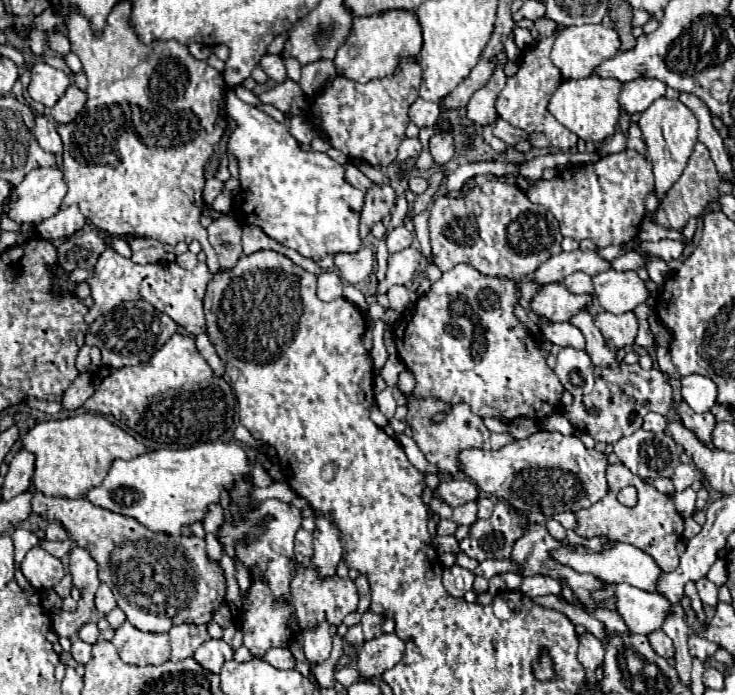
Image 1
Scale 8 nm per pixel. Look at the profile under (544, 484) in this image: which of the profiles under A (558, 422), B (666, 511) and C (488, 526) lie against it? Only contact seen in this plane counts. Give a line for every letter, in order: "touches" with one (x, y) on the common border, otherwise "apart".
A: touches (556, 431)
B: touches (603, 497)
C: touches (508, 503)

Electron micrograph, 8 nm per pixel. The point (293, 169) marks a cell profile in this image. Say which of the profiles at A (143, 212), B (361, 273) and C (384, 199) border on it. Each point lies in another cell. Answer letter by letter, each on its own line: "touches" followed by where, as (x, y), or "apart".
A: touches (224, 104)
B: touches (348, 252)
C: touches (363, 200)

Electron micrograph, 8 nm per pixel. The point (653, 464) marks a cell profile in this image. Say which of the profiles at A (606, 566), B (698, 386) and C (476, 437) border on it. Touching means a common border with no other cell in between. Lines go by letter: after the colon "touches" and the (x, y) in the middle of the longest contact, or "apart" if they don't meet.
A: apart
B: apart
C: apart

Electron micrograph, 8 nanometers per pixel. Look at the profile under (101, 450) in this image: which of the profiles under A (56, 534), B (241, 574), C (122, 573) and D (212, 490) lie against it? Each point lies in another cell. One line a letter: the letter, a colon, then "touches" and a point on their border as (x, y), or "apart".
A: apart
B: apart
C: touches (58, 495)
D: touches (110, 468)

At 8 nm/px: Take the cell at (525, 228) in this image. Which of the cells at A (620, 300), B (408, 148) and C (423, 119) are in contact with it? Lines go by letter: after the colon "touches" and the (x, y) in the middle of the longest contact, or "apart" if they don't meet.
A: apart
B: apart
C: apart

